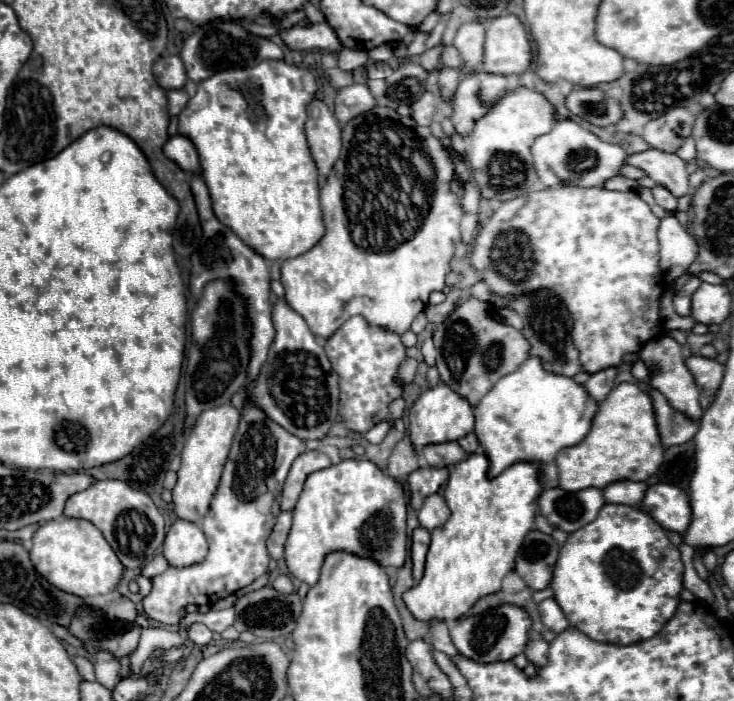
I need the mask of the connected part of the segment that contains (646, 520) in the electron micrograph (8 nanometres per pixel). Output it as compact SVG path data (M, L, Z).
M605 504L597 520L569 534L553 568L551 588L573 628L597 642L629 646L653 638L675 614L683 590L683 562L679 548L671 544L665 530L645 510L637 506Z

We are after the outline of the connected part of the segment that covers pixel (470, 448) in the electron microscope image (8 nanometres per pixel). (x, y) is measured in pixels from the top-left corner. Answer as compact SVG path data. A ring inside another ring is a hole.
M469 432L467 436L463 436L463 438L459 440L459 444L461 444L461 448L463 448L467 454L473 454L473 452L479 450L479 440L477 440L477 434L475 434L475 432Z

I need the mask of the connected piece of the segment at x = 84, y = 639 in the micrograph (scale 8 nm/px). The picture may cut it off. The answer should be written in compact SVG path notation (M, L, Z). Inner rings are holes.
M119 596L117 600L105 602L105 604L97 606L97 608L91 608L89 602L83 602L83 604L75 610L75 614L73 614L73 618L71 618L67 630L69 630L77 640L81 640L83 648L85 648L89 654L93 654L93 652L97 652L97 650L105 650L105 652L109 652L113 658L121 660L121 658L125 658L125 656L131 656L131 654L137 650L139 636L141 636L141 628L137 626L135 620L137 620L137 608L135 608L135 604L133 604L129 598Z

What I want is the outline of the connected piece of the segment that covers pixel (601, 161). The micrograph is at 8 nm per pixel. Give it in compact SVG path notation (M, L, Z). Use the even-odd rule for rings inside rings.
M557 120L553 130L539 136L535 144L531 146L533 154L533 166L537 170L539 180L547 186L559 186L559 184L573 184L573 186L603 186L605 180L613 178L619 168L625 162L625 150L615 144L607 144L599 140L595 134L585 130L573 120Z

